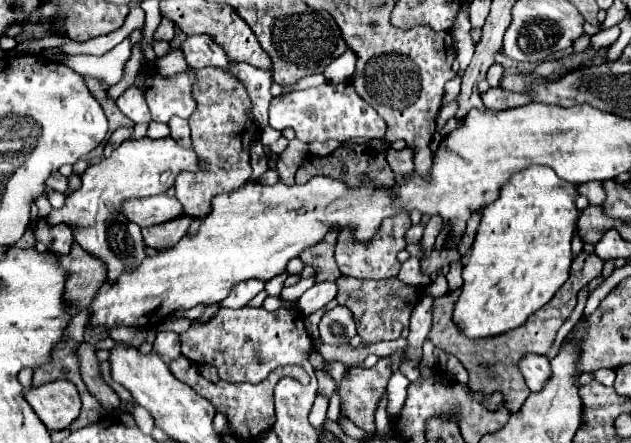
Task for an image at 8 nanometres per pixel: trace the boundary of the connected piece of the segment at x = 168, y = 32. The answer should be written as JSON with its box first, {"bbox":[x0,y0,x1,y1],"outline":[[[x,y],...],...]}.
{"bbox":[154,18,176,42],"outline":[[[162,18],[162,22],[160,22],[154,38],[162,38],[162,40],[168,40],[170,42],[174,38],[174,28],[176,28],[176,24],[172,24],[172,20]]]}

